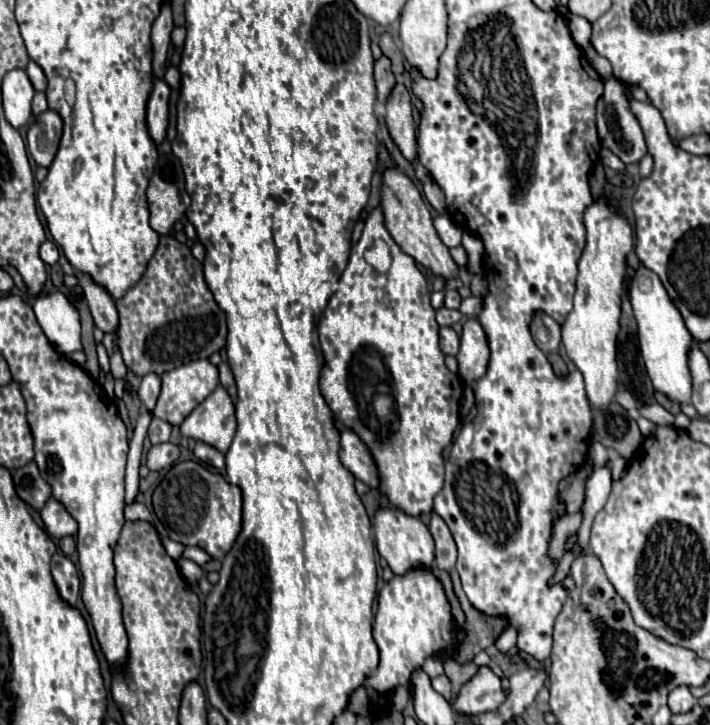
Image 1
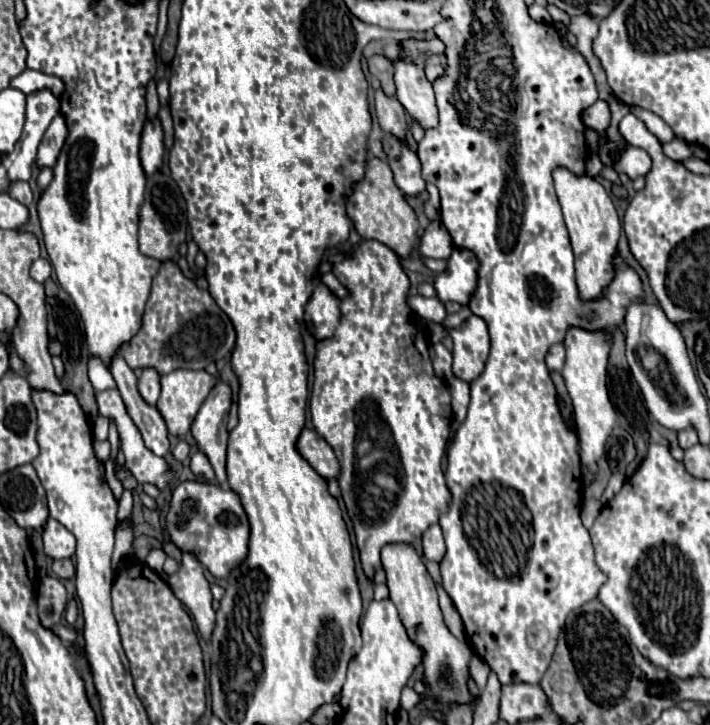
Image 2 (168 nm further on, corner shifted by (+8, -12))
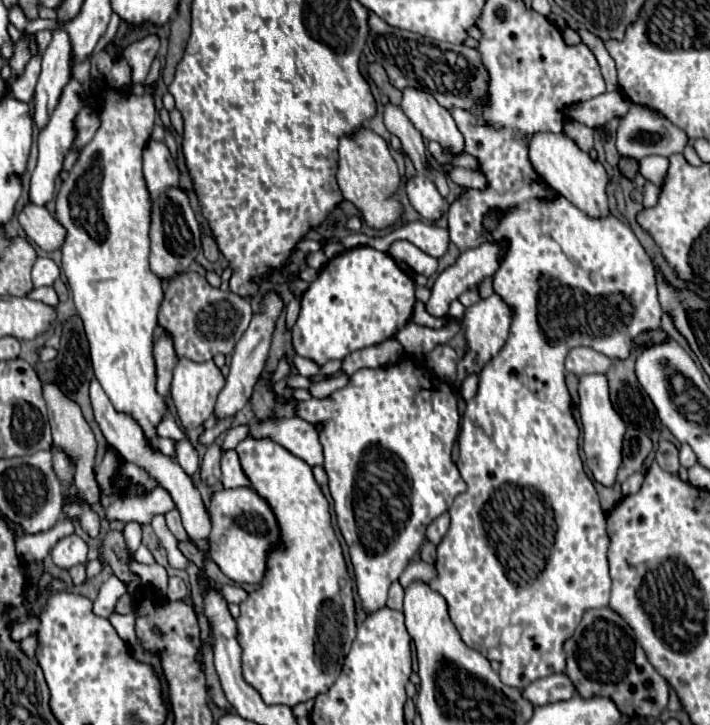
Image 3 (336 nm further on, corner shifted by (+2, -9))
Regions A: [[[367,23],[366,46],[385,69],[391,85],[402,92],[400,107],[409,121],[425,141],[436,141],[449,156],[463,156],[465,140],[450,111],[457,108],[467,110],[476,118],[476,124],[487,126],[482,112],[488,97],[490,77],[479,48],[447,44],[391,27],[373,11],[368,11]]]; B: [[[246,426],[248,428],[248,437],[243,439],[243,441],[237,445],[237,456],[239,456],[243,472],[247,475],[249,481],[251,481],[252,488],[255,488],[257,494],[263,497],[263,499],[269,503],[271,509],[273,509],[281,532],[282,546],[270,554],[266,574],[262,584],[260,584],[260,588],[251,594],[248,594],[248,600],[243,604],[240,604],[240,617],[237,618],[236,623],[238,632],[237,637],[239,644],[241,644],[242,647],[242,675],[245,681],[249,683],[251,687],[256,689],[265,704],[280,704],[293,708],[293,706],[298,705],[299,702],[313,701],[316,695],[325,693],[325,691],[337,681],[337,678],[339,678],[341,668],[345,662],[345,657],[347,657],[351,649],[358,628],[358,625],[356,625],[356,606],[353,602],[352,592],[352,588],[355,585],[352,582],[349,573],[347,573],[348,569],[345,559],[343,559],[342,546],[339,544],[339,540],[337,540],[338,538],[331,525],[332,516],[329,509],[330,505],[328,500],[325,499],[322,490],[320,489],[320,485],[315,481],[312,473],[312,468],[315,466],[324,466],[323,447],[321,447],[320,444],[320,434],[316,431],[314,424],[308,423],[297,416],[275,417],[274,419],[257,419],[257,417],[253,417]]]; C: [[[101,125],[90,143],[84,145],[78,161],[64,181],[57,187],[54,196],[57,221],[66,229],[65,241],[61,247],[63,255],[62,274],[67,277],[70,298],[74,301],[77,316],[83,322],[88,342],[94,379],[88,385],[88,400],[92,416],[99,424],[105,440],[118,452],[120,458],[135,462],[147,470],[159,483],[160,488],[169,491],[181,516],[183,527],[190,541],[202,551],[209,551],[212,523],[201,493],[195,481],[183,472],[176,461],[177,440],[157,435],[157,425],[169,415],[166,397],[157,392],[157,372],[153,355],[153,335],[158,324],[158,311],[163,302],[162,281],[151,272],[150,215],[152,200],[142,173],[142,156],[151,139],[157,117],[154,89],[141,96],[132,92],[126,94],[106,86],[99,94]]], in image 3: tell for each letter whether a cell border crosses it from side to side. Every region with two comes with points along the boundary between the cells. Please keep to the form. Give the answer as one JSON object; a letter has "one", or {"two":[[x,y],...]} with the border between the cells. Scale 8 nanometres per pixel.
{"A":{"two":[[401,91],[407,87],[413,87],[428,92],[449,112]]},"B":{"two":[[248,436],[253,439],[273,440],[288,452],[304,460],[311,468]]},"C":{"two":[[95,377],[111,406],[131,417],[139,427],[144,441],[156,451],[175,460]]}}

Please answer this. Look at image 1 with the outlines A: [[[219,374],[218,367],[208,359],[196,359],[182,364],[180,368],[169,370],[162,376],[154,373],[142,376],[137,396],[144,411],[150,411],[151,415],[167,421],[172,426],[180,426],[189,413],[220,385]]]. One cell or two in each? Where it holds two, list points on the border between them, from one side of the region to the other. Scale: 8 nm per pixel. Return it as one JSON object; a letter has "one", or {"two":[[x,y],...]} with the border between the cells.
{"A":{"two":[[162,376],[160,391],[151,412]]}}

